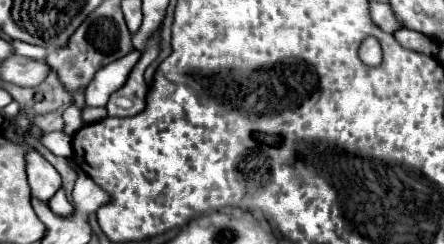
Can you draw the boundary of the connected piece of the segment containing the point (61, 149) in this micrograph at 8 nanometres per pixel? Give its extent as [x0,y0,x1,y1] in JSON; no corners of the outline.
[41,131,73,157]

